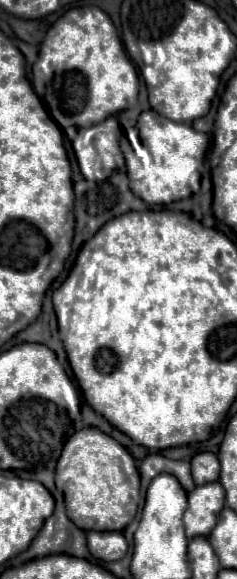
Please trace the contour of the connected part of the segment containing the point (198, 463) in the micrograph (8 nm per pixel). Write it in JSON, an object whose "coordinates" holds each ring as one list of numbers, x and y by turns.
{"coordinates":[[200,452,192,458,192,478,196,486,214,482,218,480,218,476,220,476,220,464,218,464,216,454]]}

